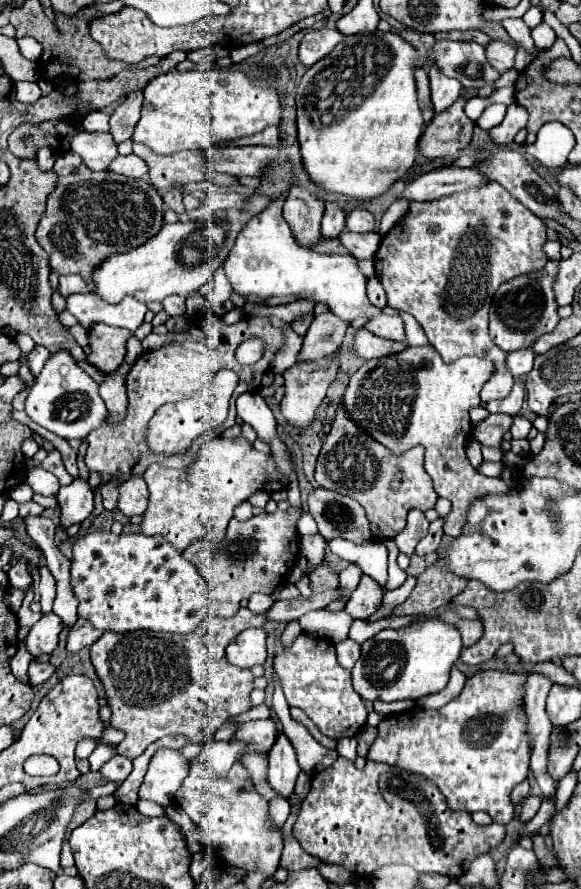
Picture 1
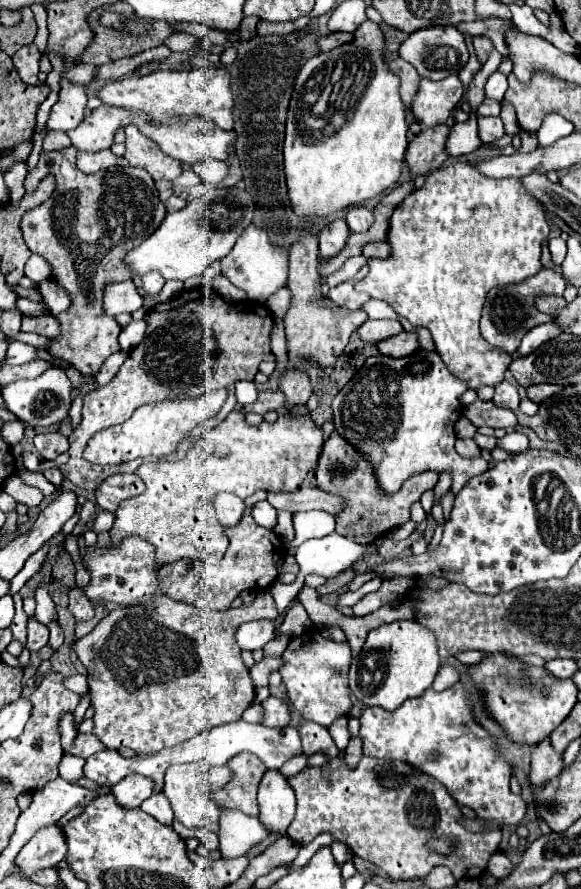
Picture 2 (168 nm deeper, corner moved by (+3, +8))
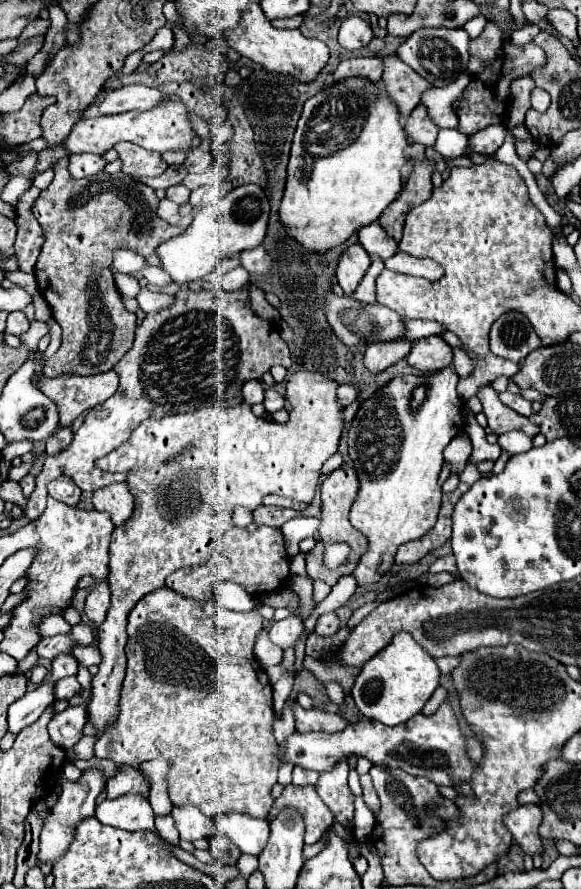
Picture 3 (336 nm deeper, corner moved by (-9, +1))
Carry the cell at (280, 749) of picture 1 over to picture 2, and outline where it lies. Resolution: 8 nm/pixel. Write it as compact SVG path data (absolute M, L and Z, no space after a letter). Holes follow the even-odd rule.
M268 770L258 788L258 806L260 806L260 822L268 834L286 836L288 826L294 820L296 798L290 790L288 780L276 770Z

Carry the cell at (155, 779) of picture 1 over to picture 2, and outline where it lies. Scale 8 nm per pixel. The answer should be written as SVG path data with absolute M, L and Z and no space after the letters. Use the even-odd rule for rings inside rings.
M130 774L124 780L120 780L116 786L112 786L112 796L120 806L124 808L138 808L148 796L152 796L152 782L148 778L142 778L140 774Z

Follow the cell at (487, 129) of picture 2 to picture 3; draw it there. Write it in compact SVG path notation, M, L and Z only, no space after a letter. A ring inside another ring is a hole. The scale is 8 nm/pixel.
M496 123L496 125L490 125L490 127L482 129L480 133L472 135L470 137L470 147L476 153L494 153L506 141L506 135L508 135L506 125Z

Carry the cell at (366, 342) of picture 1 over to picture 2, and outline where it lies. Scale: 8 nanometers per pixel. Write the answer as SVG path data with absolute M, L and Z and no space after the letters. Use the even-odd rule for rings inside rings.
M400 332L384 342L378 344L378 350L384 356L392 356L392 358L404 358L406 354L414 354L416 350L420 350L420 342L418 342L418 334L416 332Z

